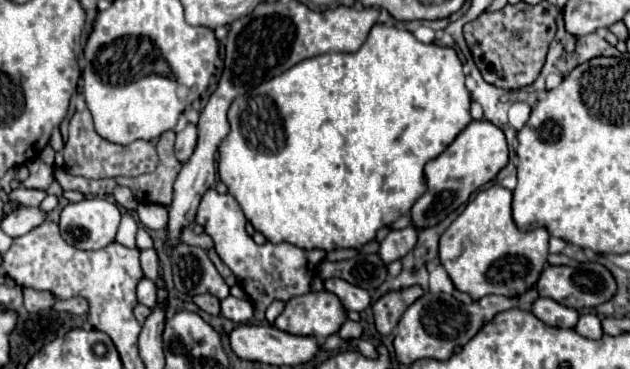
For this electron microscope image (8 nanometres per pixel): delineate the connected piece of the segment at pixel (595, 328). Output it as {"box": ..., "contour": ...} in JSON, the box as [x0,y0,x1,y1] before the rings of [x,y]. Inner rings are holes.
{"box":[574,313,602,339],"contour":[[[584,313],[580,315],[576,327],[574,327],[580,335],[584,337],[590,337],[590,339],[600,339],[602,337],[602,327],[600,327],[600,319],[598,315],[592,315],[592,313]]]}

